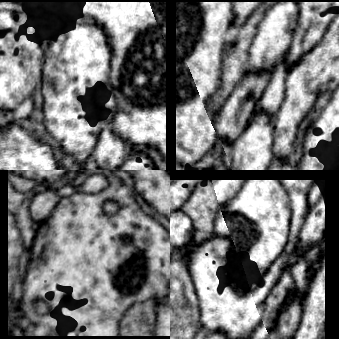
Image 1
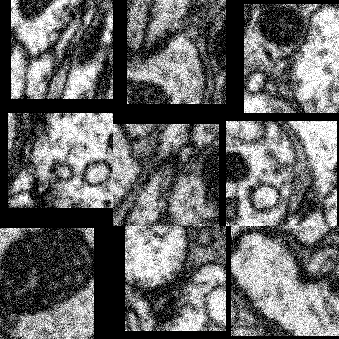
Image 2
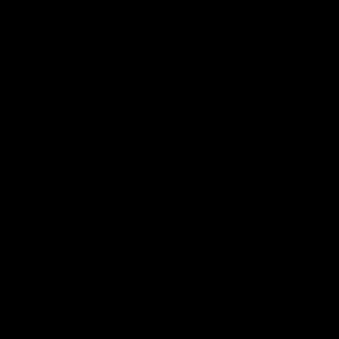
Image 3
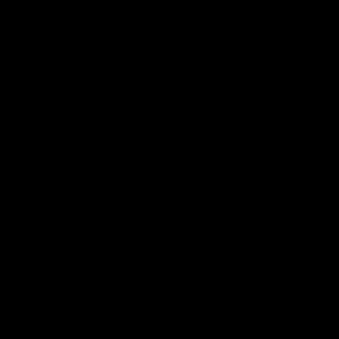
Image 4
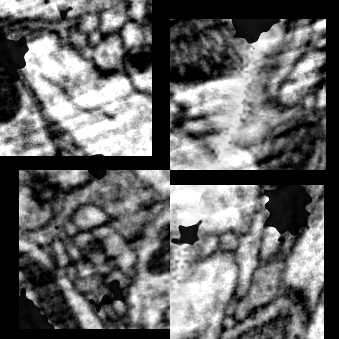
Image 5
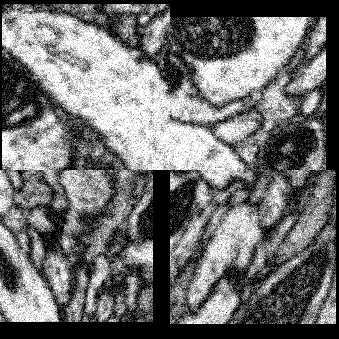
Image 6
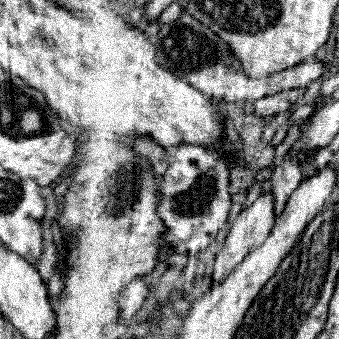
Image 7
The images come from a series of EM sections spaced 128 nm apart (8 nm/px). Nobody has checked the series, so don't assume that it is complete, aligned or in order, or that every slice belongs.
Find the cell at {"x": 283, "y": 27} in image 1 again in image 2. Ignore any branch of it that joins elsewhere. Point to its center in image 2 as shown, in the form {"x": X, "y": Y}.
{"x": 175, "y": 136}

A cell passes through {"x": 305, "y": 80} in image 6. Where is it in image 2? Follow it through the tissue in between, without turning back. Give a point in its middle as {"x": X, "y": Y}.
{"x": 168, "y": 15}

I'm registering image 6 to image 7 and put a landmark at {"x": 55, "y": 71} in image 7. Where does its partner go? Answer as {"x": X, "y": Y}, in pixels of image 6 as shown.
{"x": 55, "y": 62}

